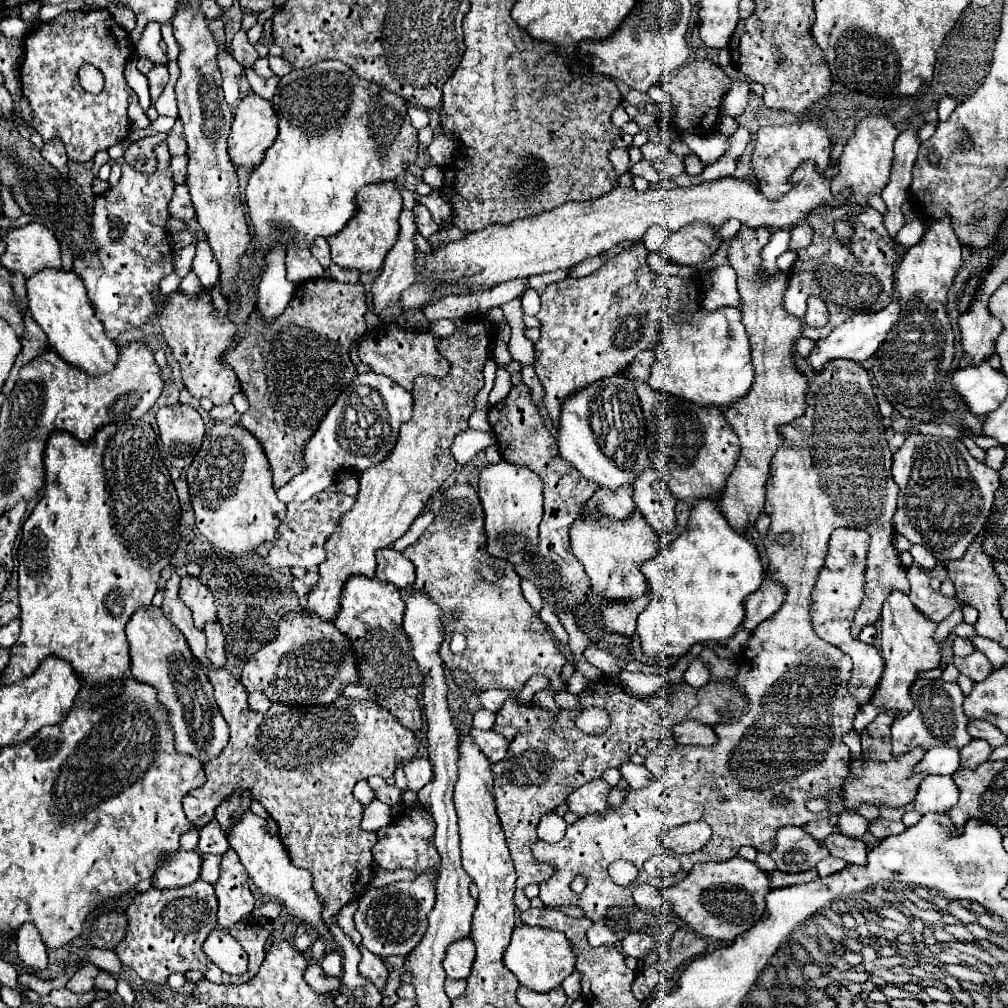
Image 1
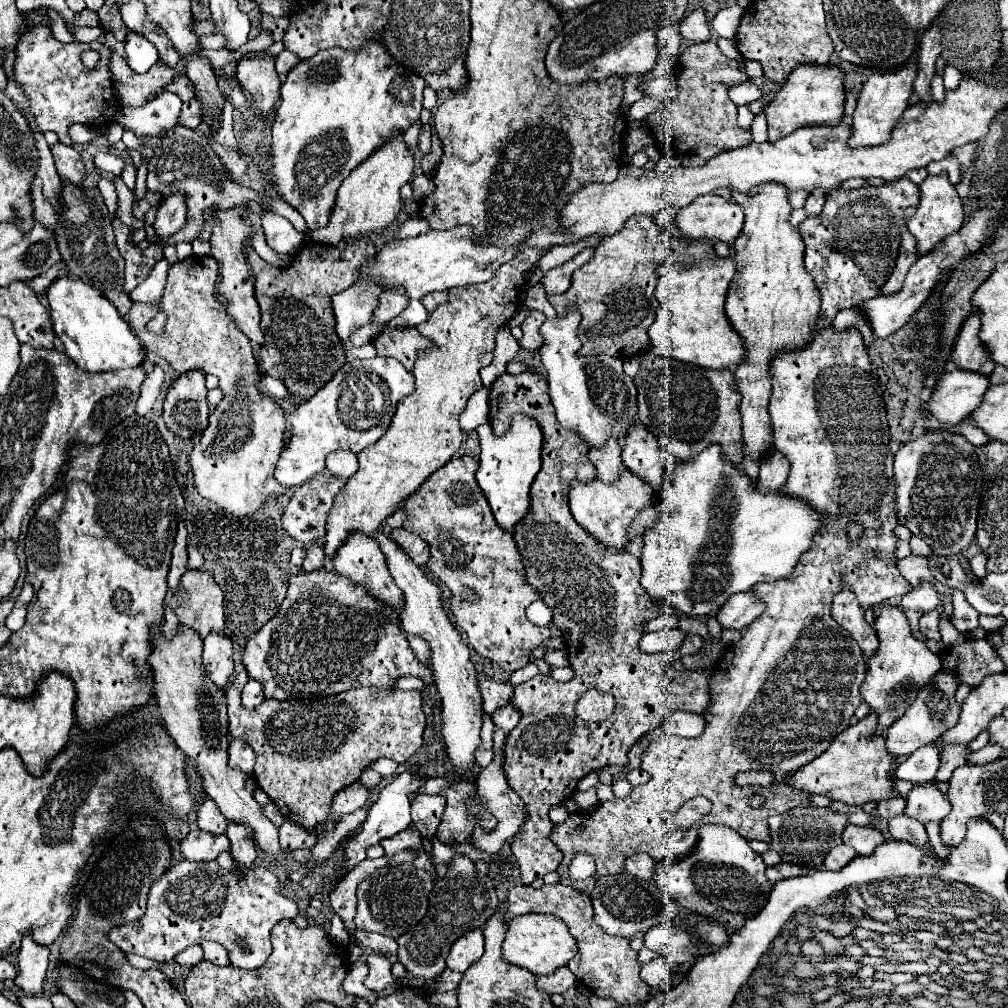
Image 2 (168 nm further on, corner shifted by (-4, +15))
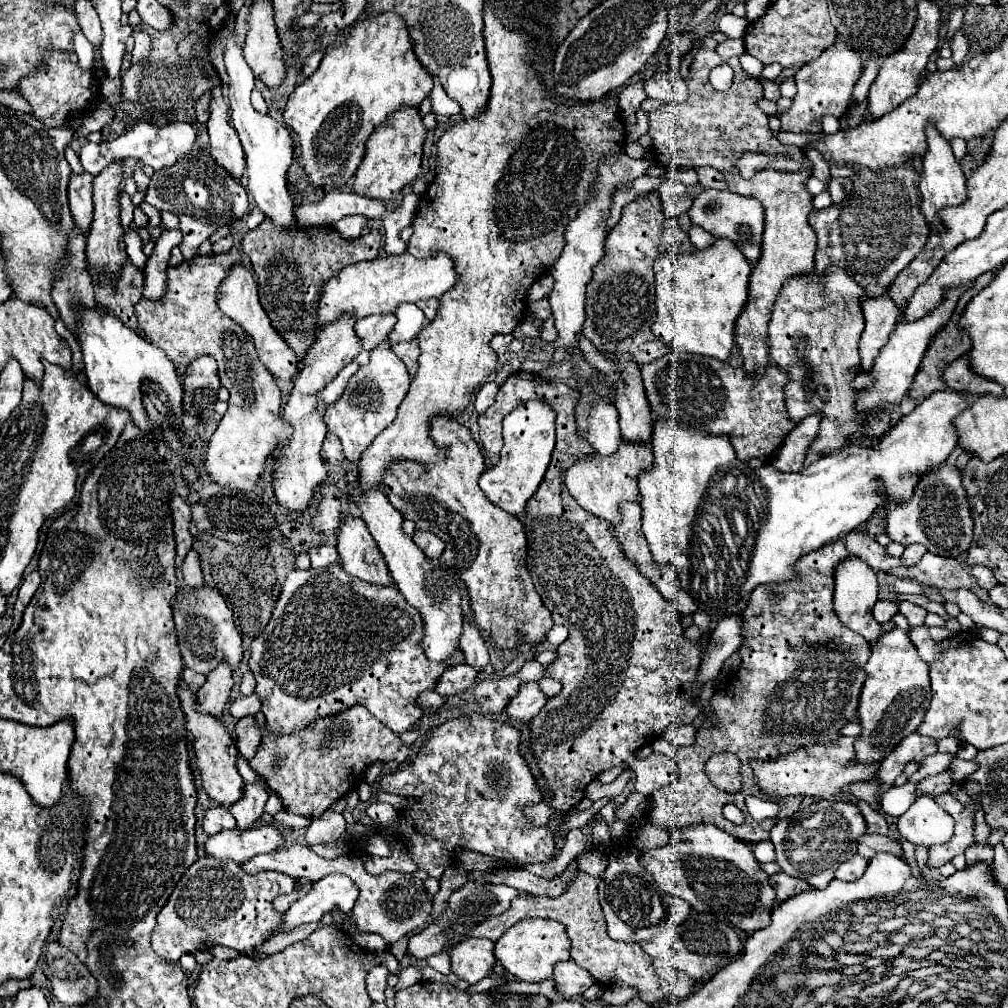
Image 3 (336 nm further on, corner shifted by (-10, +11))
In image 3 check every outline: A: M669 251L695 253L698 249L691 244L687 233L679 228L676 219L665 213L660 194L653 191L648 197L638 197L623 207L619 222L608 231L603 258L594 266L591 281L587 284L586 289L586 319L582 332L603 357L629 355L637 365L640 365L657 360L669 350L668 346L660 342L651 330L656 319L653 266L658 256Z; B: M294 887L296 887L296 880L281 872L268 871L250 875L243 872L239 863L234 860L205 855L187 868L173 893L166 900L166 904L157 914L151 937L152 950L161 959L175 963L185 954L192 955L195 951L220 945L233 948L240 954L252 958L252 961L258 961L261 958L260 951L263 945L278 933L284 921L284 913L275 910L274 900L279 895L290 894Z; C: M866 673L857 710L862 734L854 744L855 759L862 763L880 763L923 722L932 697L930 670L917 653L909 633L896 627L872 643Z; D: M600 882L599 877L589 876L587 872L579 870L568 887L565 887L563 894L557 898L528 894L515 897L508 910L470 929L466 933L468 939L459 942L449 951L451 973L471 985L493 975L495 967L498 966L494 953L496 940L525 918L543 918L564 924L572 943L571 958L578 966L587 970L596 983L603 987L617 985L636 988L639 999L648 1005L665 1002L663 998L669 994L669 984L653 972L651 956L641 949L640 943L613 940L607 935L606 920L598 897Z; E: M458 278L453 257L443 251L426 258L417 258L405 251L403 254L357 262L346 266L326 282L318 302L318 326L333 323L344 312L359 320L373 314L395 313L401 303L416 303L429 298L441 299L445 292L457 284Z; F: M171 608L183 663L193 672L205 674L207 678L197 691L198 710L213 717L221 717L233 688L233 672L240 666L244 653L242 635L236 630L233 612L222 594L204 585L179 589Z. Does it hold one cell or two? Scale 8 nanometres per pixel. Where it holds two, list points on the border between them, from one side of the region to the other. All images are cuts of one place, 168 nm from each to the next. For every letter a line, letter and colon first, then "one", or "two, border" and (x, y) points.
A: one
B: one
C: one
D: two, border (468, 937), (487, 937), (495, 942)
E: one
F: two, border (234, 669), (225, 660), (222, 660), (206, 675)

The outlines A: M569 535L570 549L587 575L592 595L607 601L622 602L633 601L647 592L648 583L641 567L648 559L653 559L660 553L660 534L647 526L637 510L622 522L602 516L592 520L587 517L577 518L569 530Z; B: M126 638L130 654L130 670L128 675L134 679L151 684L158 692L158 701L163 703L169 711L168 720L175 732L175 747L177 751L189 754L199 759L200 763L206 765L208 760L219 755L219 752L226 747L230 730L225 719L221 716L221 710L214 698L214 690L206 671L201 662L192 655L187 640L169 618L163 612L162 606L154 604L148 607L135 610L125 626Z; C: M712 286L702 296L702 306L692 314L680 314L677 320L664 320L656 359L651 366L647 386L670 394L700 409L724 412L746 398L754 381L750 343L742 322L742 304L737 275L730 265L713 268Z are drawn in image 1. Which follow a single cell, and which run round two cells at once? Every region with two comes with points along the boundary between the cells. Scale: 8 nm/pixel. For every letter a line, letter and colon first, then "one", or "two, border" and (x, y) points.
A: one
B: one
C: two, border (700, 307), (709, 312), (720, 306), (739, 308)

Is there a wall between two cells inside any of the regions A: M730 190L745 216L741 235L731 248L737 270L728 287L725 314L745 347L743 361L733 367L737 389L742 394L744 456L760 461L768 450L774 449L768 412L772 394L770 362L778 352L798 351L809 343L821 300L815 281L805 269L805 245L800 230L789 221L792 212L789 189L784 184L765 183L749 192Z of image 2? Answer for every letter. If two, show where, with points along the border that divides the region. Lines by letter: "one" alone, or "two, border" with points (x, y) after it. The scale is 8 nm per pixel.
A: one

